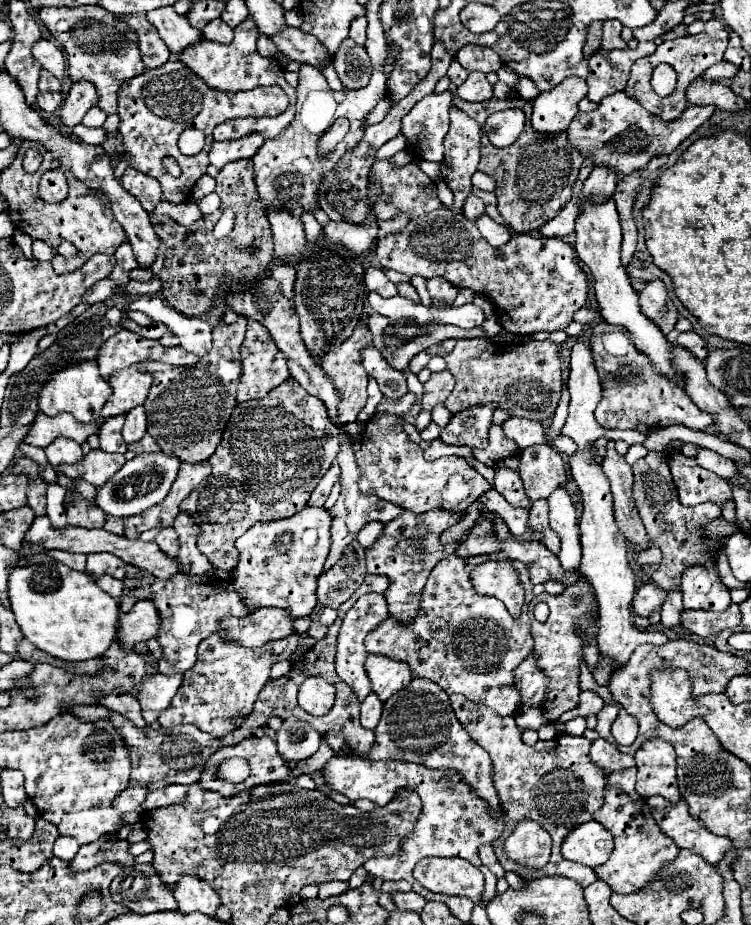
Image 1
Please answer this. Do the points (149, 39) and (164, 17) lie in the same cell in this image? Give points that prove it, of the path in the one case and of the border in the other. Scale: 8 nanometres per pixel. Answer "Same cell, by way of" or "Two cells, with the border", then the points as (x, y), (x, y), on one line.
Two cells, with the border (147, 14), (148, 21), (151, 21), (152, 25), (156, 27), (161, 40), (164, 41), (171, 51), (172, 57)

